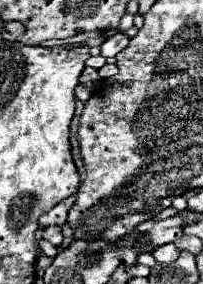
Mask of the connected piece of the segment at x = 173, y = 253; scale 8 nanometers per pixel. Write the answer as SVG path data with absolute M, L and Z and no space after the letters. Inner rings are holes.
M164 244L164 246L160 246L160 248L156 248L156 250L152 252L154 260L160 262L160 264L170 264L170 262L174 262L174 260L178 258L178 254L180 254L180 252L176 250L174 244Z

